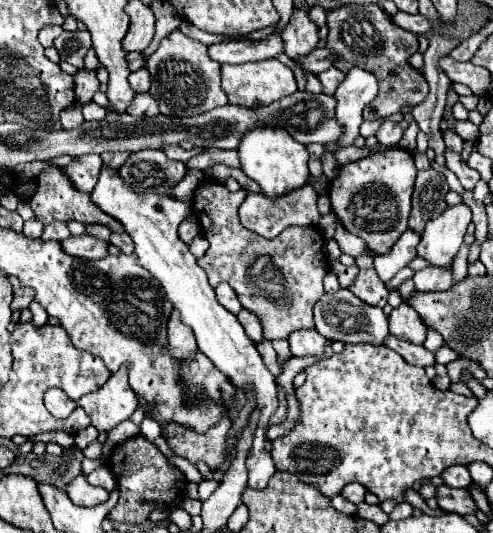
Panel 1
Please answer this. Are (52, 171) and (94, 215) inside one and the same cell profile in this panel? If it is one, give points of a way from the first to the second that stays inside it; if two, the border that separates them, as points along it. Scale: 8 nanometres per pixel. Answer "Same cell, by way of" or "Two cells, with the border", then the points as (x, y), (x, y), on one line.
Same cell, by way of (66, 199)

